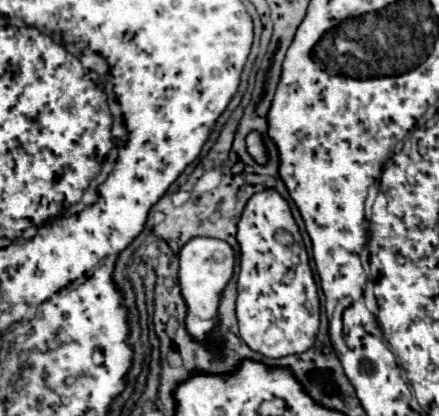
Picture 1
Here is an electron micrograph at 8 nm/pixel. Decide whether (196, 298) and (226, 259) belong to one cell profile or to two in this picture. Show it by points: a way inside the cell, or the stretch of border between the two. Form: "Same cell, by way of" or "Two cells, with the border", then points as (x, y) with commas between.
Same cell, by way of (216, 280)

